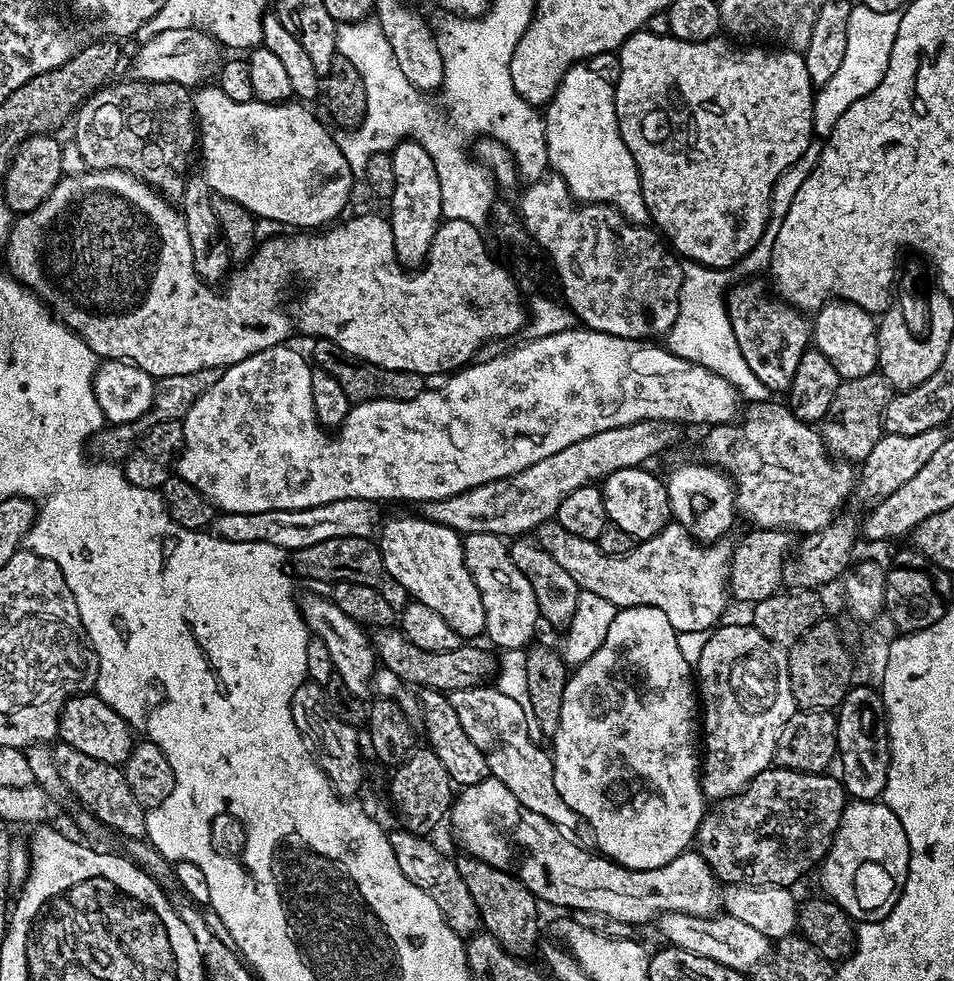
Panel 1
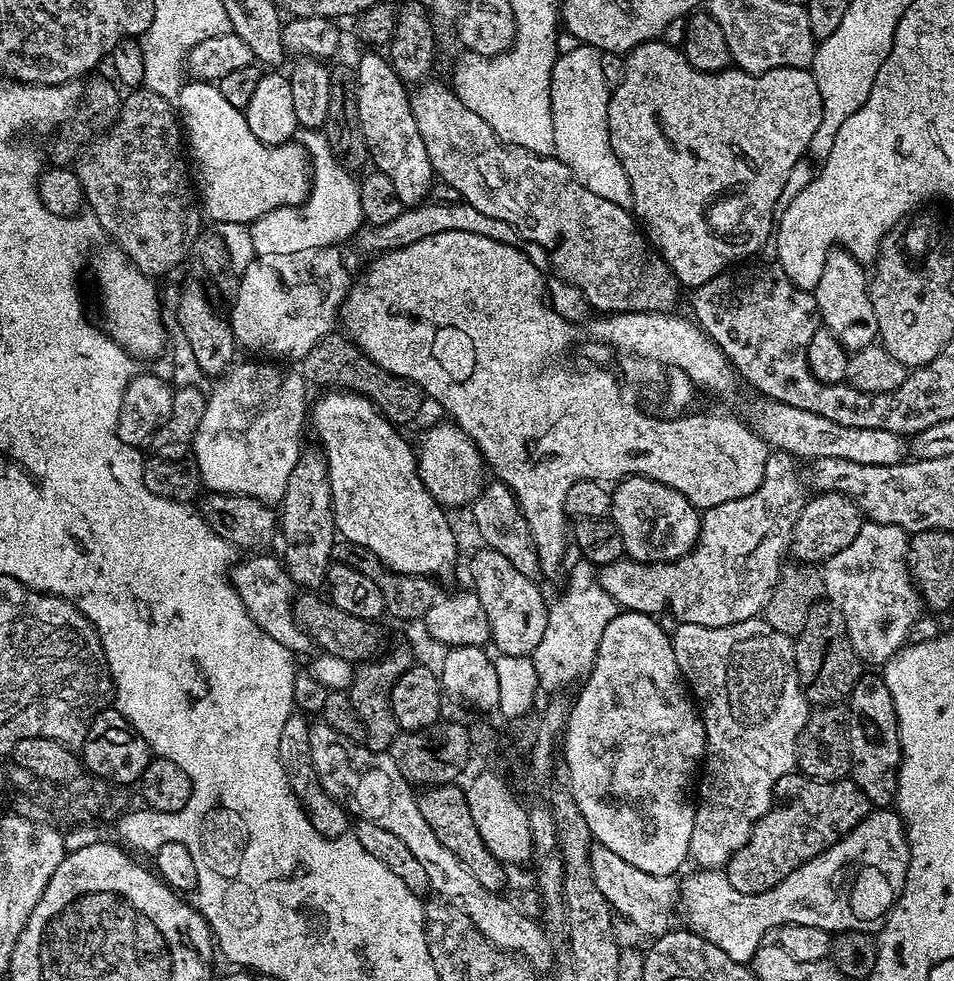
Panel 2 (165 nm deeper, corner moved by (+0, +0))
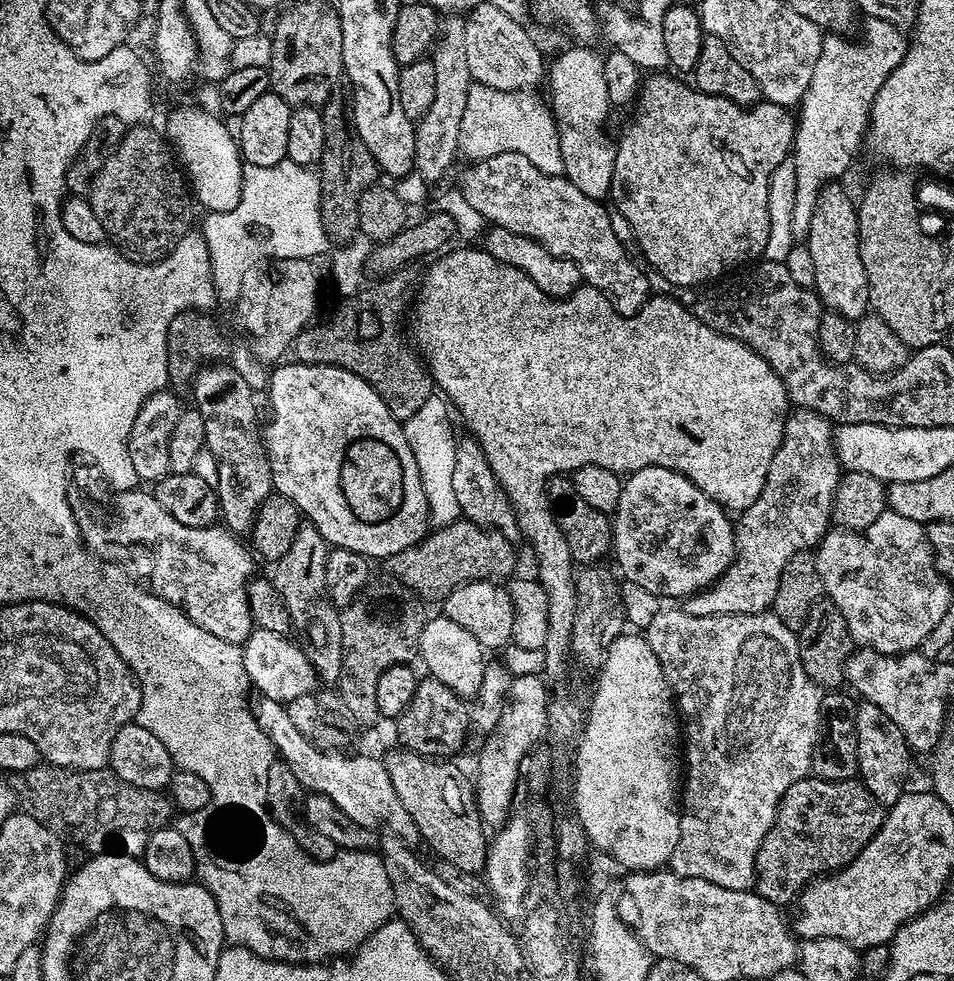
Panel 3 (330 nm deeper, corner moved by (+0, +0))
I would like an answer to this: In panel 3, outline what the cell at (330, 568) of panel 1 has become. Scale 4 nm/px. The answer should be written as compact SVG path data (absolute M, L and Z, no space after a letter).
M461 518L445 528L429 531L419 544L393 556L383 557L382 564L391 579L412 589L421 601L443 602L455 588L470 580L511 577L516 568L516 547L501 532Z

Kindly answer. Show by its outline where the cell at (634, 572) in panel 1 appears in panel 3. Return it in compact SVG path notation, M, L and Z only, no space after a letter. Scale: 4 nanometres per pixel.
M805 408L789 411L784 437L770 462L766 486L734 524L736 556L715 584L683 601L684 611L695 616L729 616L767 612L778 594L782 566L796 552L815 549L832 520L832 503L842 469L836 457L834 425L822 414Z

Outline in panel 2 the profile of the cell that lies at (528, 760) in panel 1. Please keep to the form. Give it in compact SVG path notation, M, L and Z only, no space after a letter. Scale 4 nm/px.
M593 843L590 850L590 870L594 873L594 882L606 902L612 907L613 913L624 920L629 920L640 932L645 932L648 938L661 936L669 931L672 912L677 911L680 884L676 876L659 876L646 874L646 870L638 870L638 866L630 866L626 858L614 854L607 846Z

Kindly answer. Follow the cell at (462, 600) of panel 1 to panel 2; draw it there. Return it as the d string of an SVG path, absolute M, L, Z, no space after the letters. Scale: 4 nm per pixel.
M328 390L323 393L324 396L316 405L310 408L310 428L316 431L319 447L324 453L328 463L328 477L330 478L330 494L332 495L332 513L336 523L336 531L341 537L350 542L358 542L358 546L366 546L366 550L374 550L378 558L384 561L393 572L405 572L411 576L430 576L439 577L439 572L444 572L456 560L456 536L452 533L452 524L448 521L449 513L432 497L430 490L420 477L420 465L418 463L417 453L400 437L401 429L395 424L391 424L384 415L372 405L369 400L361 396L355 396L353 392L338 392Z

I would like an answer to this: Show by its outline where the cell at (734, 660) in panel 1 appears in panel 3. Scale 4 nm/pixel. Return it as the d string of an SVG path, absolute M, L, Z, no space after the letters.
M664 606L647 626L646 639L662 662L686 729L686 783L671 871L726 886L726 890L749 891L756 879L758 846L762 846L762 838L774 822L780 799L794 782L812 771L812 751L820 729L821 689L802 666L797 633L782 626L771 611L695 616L680 606Z

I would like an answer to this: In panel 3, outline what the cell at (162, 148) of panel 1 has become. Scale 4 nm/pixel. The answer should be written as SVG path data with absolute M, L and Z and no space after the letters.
M132 126L125 131L113 147L117 148L105 155L98 178L86 197L90 206L94 206L94 214L98 214L108 240L135 264L156 264L163 260L193 227L194 204L185 173L173 153L168 153L165 137L148 127Z

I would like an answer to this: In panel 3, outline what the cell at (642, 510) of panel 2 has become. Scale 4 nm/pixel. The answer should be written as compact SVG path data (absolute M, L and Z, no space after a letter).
M650 466L631 473L624 480L622 498L618 498L618 506L611 517L612 552L620 563L619 575L661 598L687 598L703 592L716 583L736 556L736 533L733 521L728 519L729 513L714 502L711 494L698 490L698 486L680 472Z

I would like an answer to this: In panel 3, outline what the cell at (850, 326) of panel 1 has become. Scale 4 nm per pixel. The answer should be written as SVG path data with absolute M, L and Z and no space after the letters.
M840 182L827 184L820 191L818 206L814 206L814 218L810 218L806 247L814 262L814 291L819 296L821 305L829 312L837 312L854 321L859 320L870 308L868 279L866 278L866 266L862 266L862 254L860 253L858 208L854 200L844 193Z

